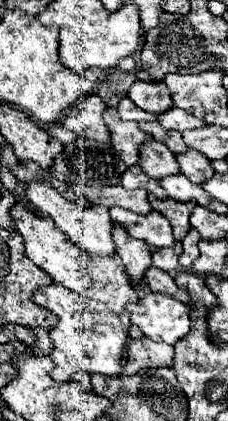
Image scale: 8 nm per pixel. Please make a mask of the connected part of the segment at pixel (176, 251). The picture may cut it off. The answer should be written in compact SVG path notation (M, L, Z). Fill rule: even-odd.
M177 242L173 248L157 248L153 250L153 266L165 272L175 272L179 268L177 264L179 254L181 254L181 242Z

